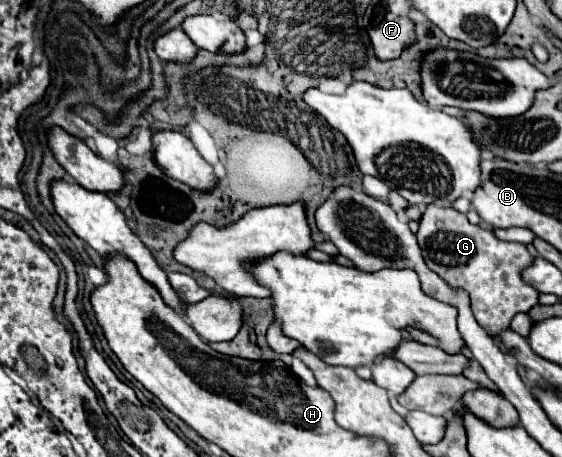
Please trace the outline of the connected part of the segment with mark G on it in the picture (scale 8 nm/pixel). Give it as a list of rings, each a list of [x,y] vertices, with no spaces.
[[[429,204],[419,222],[417,242],[423,250],[425,264],[451,288],[461,288],[469,294],[473,316],[489,336],[501,334],[509,328],[515,314],[527,314],[539,304],[539,292],[521,278],[523,270],[533,264],[533,256],[527,246],[495,238],[491,230],[473,226],[467,216],[455,208],[439,208]]]

